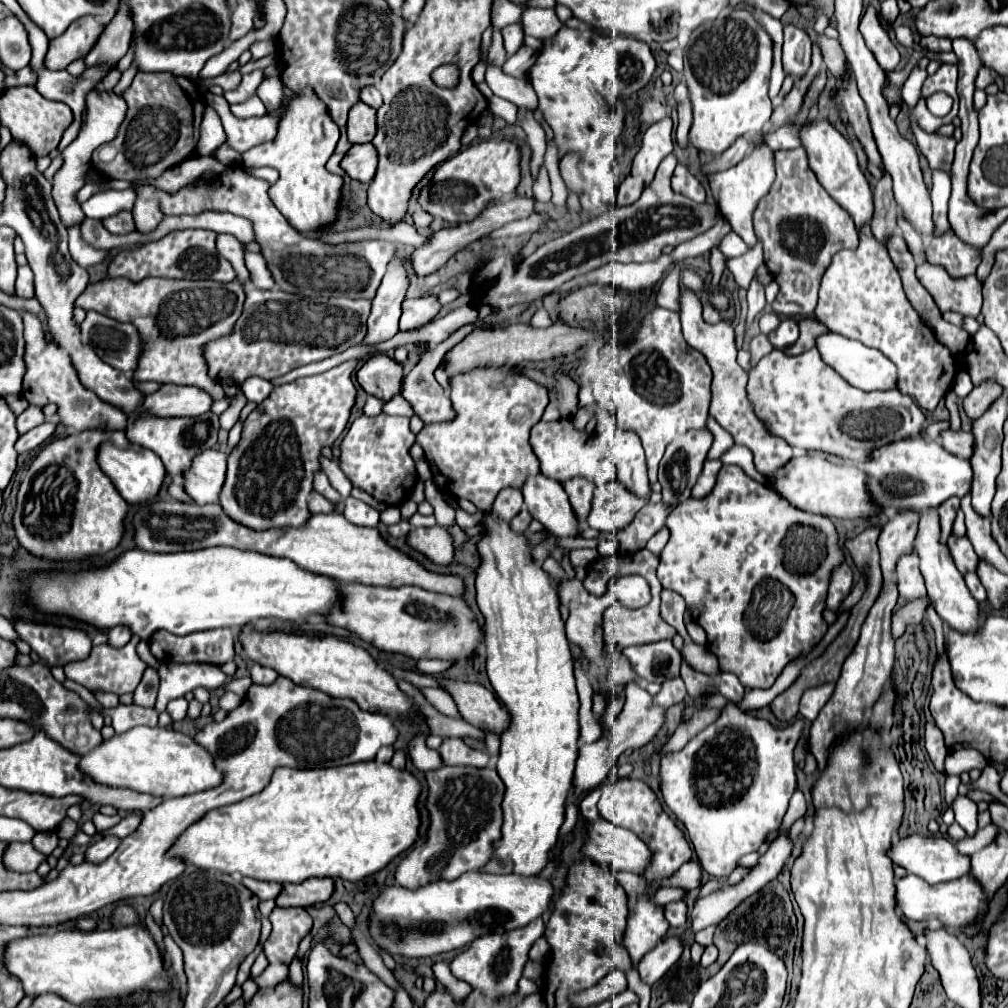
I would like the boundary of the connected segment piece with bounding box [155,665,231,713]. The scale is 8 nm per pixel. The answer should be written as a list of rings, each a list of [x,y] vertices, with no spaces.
[[[161,665],[159,673],[159,693],[155,701],[155,711],[165,711],[171,699],[183,697],[195,687],[217,689],[231,677],[225,675],[217,665]]]

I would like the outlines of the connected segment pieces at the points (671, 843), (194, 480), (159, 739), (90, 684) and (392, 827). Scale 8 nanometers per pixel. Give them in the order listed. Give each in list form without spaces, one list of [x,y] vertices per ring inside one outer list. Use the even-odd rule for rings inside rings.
[[[621,778],[613,783],[607,783],[601,786],[601,797],[597,801],[597,809],[599,809],[599,818],[611,821],[617,827],[629,829],[635,835],[639,835],[645,845],[651,851],[651,863],[645,867],[645,871],[641,873],[641,877],[647,883],[659,881],[659,879],[667,879],[671,877],[683,863],[691,861],[693,857],[693,847],[691,843],[685,839],[683,829],[679,829],[675,825],[675,821],[669,817],[669,813],[663,809],[663,805],[659,803],[657,795],[651,791],[651,787],[645,781],[637,781],[637,779]]]
[[[205,449],[193,457],[189,469],[183,473],[183,489],[197,503],[219,501],[219,491],[225,481],[227,455],[217,449]]]
[[[133,727],[105,739],[79,759],[77,769],[97,785],[131,789],[157,797],[181,797],[221,783],[221,773],[213,769],[213,759],[205,749],[183,733],[159,727]]]
[[[131,637],[131,641],[123,649],[113,649],[111,645],[97,645],[93,647],[91,655],[83,661],[73,661],[65,665],[67,679],[77,681],[79,685],[87,689],[101,689],[101,691],[115,691],[115,695],[133,693],[133,689],[139,685],[143,671],[147,669],[147,663],[141,661],[137,655],[137,637]]]
[[[367,761],[329,769],[277,767],[263,791],[213,809],[185,829],[171,845],[167,857],[183,859],[197,869],[215,869],[227,875],[241,873],[243,877],[275,883],[303,883],[311,877],[359,881],[383,869],[393,857],[415,843],[419,831],[419,793],[421,783],[405,769],[393,769],[389,763]]]

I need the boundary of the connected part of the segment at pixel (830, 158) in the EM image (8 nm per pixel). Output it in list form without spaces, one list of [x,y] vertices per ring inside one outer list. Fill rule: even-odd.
[[[815,119],[813,123],[805,123],[799,131],[799,139],[801,139],[801,147],[807,153],[809,167],[817,175],[817,181],[831,193],[831,197],[845,211],[849,211],[857,227],[865,225],[873,215],[873,191],[857,165],[857,155],[851,143],[827,119]]]

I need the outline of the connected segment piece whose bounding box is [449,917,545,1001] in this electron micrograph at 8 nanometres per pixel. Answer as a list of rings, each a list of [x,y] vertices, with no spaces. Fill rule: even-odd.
[[[537,917],[531,923],[527,923],[525,927],[507,931],[503,935],[491,933],[491,935],[479,937],[451,961],[451,965],[449,965],[451,973],[457,979],[469,983],[473,989],[481,991],[481,995],[487,1001],[501,1001],[501,997],[509,997],[517,991],[517,981],[521,979],[523,967],[529,959],[529,949],[535,943],[535,939],[543,937],[543,931],[545,931],[545,923],[541,917]]]

